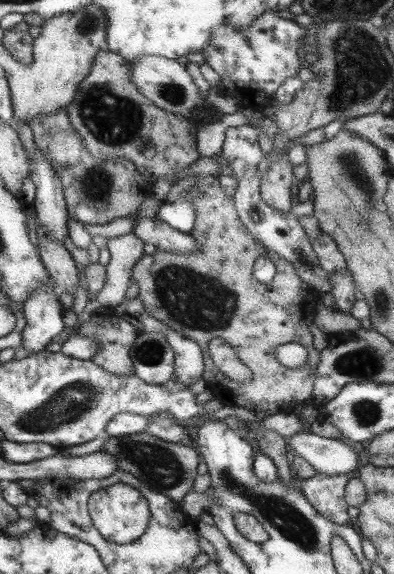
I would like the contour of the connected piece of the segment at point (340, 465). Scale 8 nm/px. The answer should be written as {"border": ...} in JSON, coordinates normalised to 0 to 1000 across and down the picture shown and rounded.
{"border":[[[766,751],[736,763],[736,779],[779,803],[799,824],[817,828],[901,828],[921,796],[873,765],[827,763]]]}

